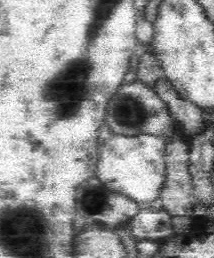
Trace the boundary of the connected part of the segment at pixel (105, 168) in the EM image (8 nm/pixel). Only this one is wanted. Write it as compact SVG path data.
M173 129L157 135L139 134L122 136L113 134L110 139L101 142L98 149L95 178L113 193L121 194L138 205L151 205L160 197L166 180L165 156L168 143L172 142Z

